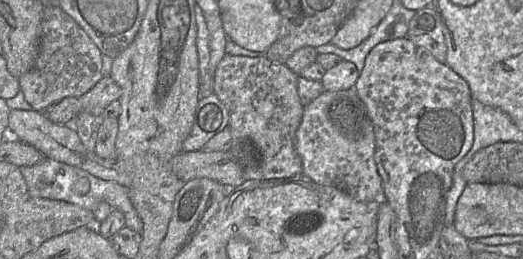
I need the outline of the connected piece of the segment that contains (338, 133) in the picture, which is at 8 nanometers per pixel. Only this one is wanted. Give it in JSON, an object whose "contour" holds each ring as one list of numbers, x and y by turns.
{"contour":[[355,88,325,90,305,105,295,135,295,148,302,161,302,174,315,183,336,188,364,203,377,203,383,198,382,179,374,159,372,121]]}

